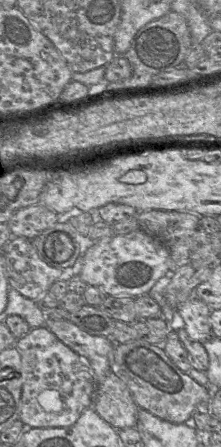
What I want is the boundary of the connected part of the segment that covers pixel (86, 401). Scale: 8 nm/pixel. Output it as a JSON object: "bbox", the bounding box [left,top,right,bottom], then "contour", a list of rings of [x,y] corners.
{"bbox":[17,327,96,428],"contour":[[[47,327],[32,328],[17,340],[24,383],[20,402],[20,420],[25,428],[67,427],[82,412],[93,407],[96,381],[84,358],[62,343]]]}

